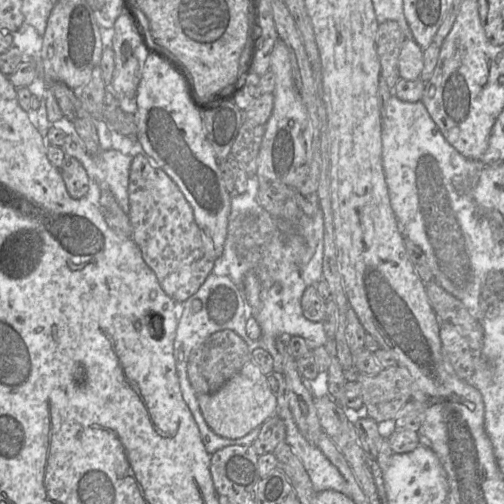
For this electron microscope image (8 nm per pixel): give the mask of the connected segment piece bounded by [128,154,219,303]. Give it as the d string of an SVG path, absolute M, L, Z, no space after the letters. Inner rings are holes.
M145 154L132 158L128 198L132 240L144 262L154 273L161 289L175 303L186 302L212 274L214 263L219 258L207 253L190 204L171 178Z

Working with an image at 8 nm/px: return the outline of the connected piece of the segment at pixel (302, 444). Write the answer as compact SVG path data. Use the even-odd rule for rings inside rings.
M273 370L272 375L278 381L276 415L284 422L286 429L285 442L301 461L315 491L318 493L325 490L334 490L349 497L349 488L343 476L316 445L309 442L301 434L297 427L288 406L283 375L275 370Z

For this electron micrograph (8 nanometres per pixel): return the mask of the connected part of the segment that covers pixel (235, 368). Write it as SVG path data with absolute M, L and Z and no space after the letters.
M221 330L208 336L191 351L187 362L187 376L198 395L213 394L249 361L251 347L247 342L232 330Z

